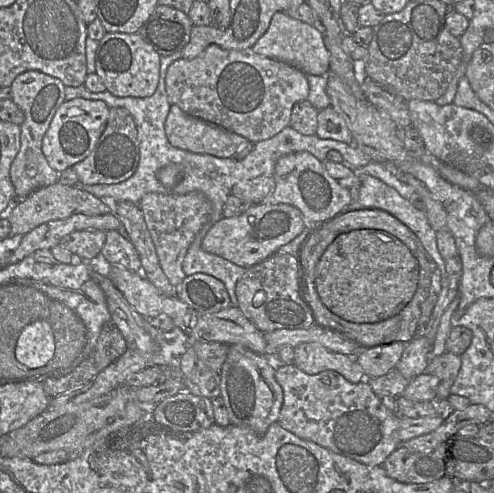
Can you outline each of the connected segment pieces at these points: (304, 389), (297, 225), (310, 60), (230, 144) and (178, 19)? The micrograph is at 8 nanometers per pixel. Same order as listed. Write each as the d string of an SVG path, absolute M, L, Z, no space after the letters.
M293 362L276 364L275 378L283 390L283 404L278 422L296 436L369 466L382 466L387 457L401 445L398 438L401 417L383 405L380 396L372 390L368 379L352 383L332 370L310 375L300 370Z
M254 204L240 215L221 218L206 233L202 248L212 254L225 258L232 263L248 268L272 254L280 247L289 243L308 226L302 213L288 204Z
M276 12L267 31L251 47L256 54L289 64L306 75L327 76L330 72L330 54L321 33L313 26Z
M175 104L166 117L165 134L176 148L220 158L233 157L248 142L237 133L185 113Z
M158 4L136 33L161 57L165 57L181 52L190 40L193 26L186 13Z

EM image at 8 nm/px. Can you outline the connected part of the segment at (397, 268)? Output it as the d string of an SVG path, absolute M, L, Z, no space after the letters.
M375 229L339 235L316 268L322 302L337 316L355 323L381 322L398 314L412 299L418 280L418 263L408 247L392 234Z

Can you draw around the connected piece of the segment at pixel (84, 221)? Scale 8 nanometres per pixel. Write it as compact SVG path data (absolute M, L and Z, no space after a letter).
M114 212L102 215L76 214L65 219L43 223L24 234L19 245L8 254L8 264L17 263L39 250L50 250L61 239L80 230L117 230L121 222Z

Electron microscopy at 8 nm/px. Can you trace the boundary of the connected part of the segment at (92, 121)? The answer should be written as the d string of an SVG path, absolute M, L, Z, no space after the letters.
M85 98L67 100L59 106L42 140L42 152L55 171L72 167L90 154L106 127L109 109L102 100Z

